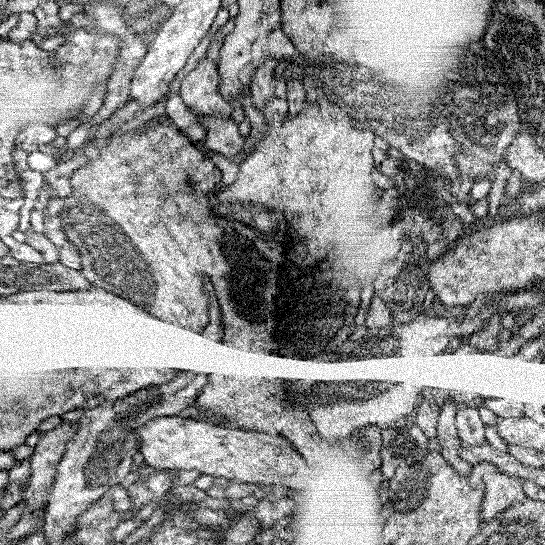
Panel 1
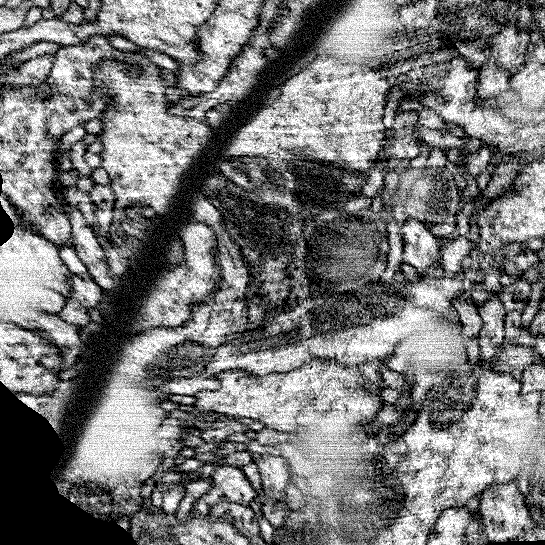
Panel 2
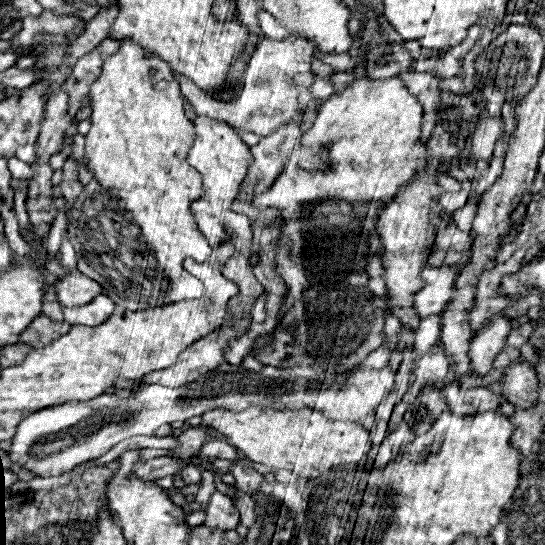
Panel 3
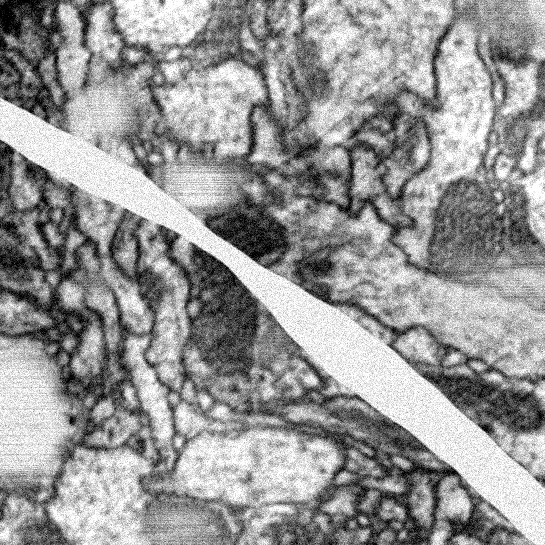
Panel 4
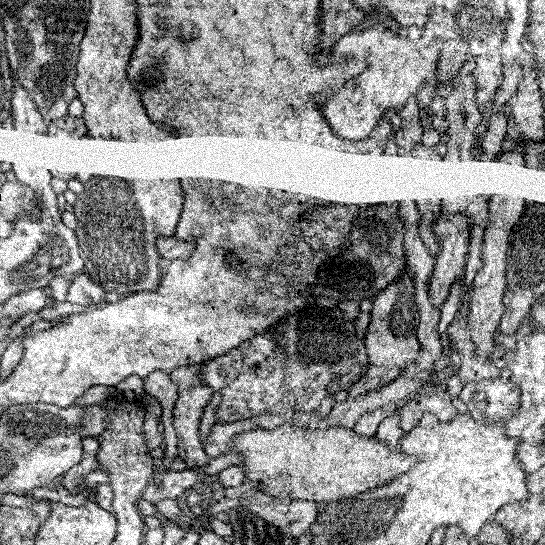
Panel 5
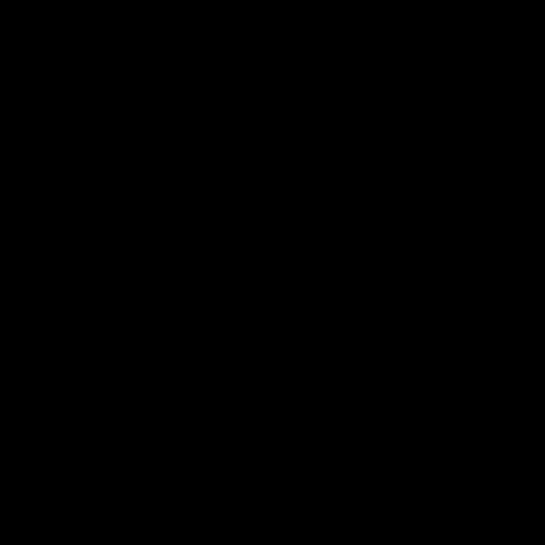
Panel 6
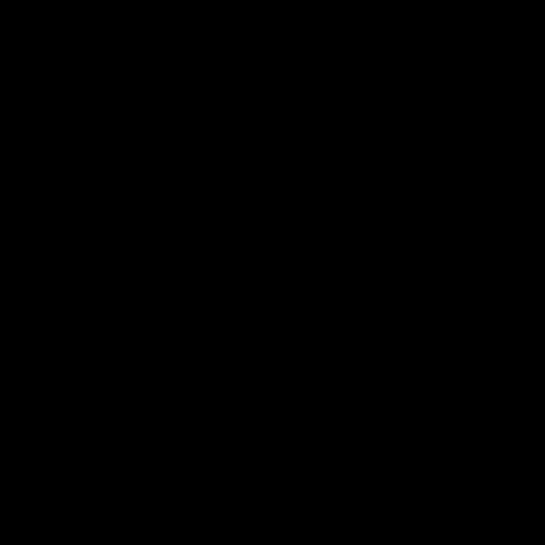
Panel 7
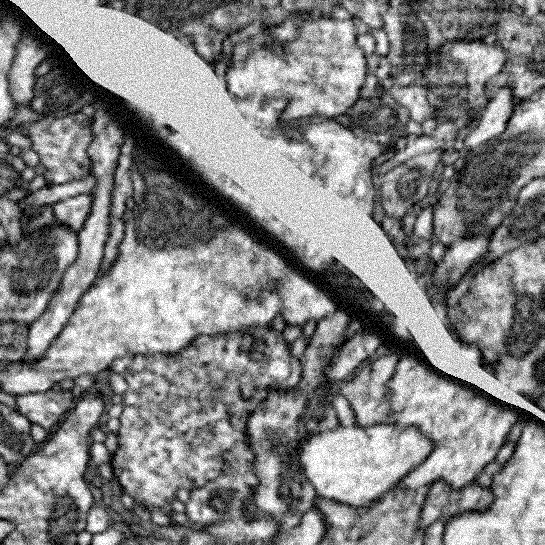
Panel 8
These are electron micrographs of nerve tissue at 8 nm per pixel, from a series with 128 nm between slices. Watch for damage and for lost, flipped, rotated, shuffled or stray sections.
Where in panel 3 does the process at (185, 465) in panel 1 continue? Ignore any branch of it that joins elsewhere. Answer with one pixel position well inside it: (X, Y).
(304, 442)

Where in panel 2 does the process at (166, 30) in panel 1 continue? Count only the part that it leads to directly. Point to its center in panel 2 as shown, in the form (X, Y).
(221, 40)

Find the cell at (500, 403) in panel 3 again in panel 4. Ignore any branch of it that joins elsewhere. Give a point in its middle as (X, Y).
(114, 432)

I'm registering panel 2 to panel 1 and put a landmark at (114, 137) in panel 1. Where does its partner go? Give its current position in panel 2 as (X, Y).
(154, 148)

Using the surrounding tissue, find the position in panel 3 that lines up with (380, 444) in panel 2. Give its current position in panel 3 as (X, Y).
(356, 485)

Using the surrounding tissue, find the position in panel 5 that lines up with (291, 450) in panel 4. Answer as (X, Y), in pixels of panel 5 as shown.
(255, 442)

